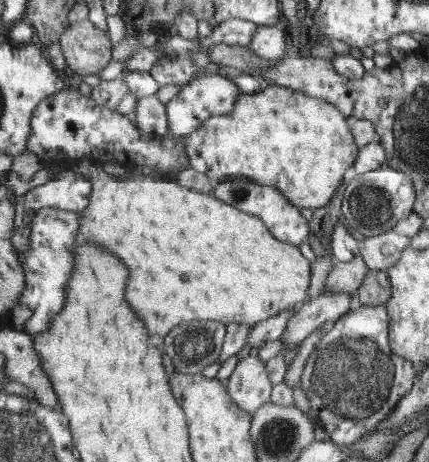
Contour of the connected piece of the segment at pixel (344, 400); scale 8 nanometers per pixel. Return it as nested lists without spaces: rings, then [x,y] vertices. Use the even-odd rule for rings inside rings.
[[[361,305],[328,324],[316,349],[307,357],[301,371],[301,389],[309,407],[320,419],[320,425],[331,442],[351,445],[362,434],[385,421],[396,404],[411,388],[413,367],[399,357],[388,343],[387,309],[383,305]]]

